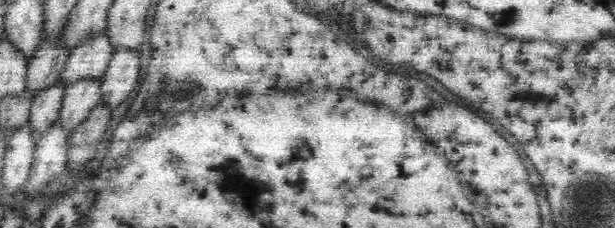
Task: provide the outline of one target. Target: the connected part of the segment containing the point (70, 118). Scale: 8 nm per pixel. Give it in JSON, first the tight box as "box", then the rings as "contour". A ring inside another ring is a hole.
{"box":[59,80,102,142],"contour":[[[79,80],[65,92],[59,123],[66,133],[66,142],[91,115],[92,109],[102,101],[100,86],[101,81]]]}

